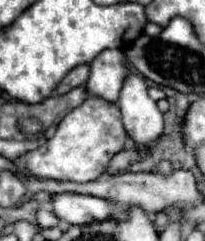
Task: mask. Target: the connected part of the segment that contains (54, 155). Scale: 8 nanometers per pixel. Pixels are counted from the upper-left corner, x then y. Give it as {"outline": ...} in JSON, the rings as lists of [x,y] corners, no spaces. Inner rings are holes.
{"outline":[[[89,96],[81,106],[71,110],[59,122],[53,138],[49,138],[37,150],[25,154],[25,164],[27,170],[31,174],[37,174],[39,178],[91,182],[93,178],[99,178],[107,170],[109,160],[123,150],[123,144],[125,144],[125,128],[117,104]]]}

